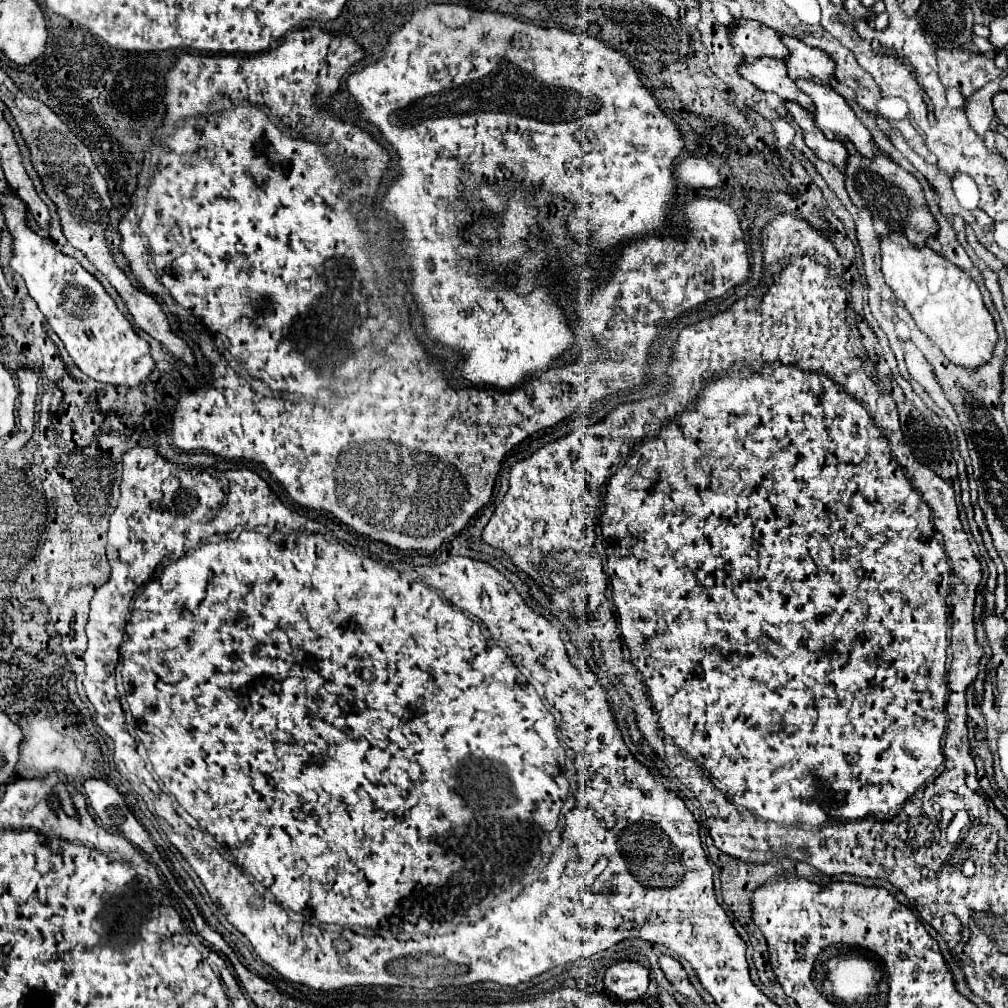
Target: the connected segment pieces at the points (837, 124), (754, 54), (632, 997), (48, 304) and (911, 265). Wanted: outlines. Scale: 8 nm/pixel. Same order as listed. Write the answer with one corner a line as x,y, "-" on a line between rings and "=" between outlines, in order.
801,77
795,79
795,85
813,99
815,109
811,111
811,117
815,127
821,129
825,137
839,141
849,139
865,157
873,157
873,153
877,153
877,147
873,149
871,133
863,127
863,123
855,117
855,113
839,93
835,93
829,85
821,85
=
735,19
735,23
729,27
729,41
733,47
739,47
743,57
749,61
763,55
785,59
787,53
777,31
751,19
=
621,961
607,969
605,989
623,1003
639,1001
649,987
649,971
635,961
=
7,193
1,201
5,205
5,221
15,239
11,267
27,283
29,295
35,299
51,329
63,341
73,363
87,377
101,383
135,387
145,381
155,371
149,343
133,331
131,323
117,309
117,303
109,297
103,285
75,259
57,251
51,243
45,243
45,239
25,225
25,203
17,195
=
891,231
879,237
883,255
885,283
895,291
897,299
913,315
915,323
957,367
977,369
991,359
997,343
995,321
983,305
981,293
973,279
945,261
929,247
911,245
901,231

